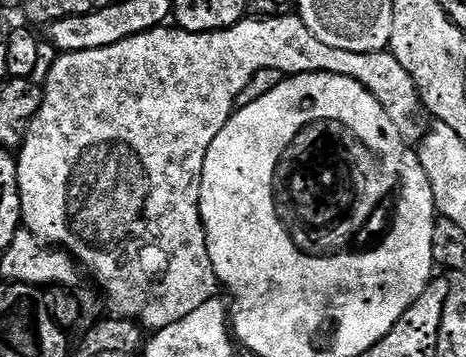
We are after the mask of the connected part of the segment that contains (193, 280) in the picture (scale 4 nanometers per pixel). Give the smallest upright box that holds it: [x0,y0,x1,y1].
[17,16,422,331]

